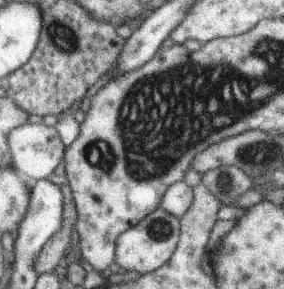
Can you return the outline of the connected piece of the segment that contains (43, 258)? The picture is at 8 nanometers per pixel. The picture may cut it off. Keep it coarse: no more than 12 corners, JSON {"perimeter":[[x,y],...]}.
{"perimeter":[[68,184],[59,185],[63,199],[60,228],[43,243],[35,273],[57,270],[76,222]]}

